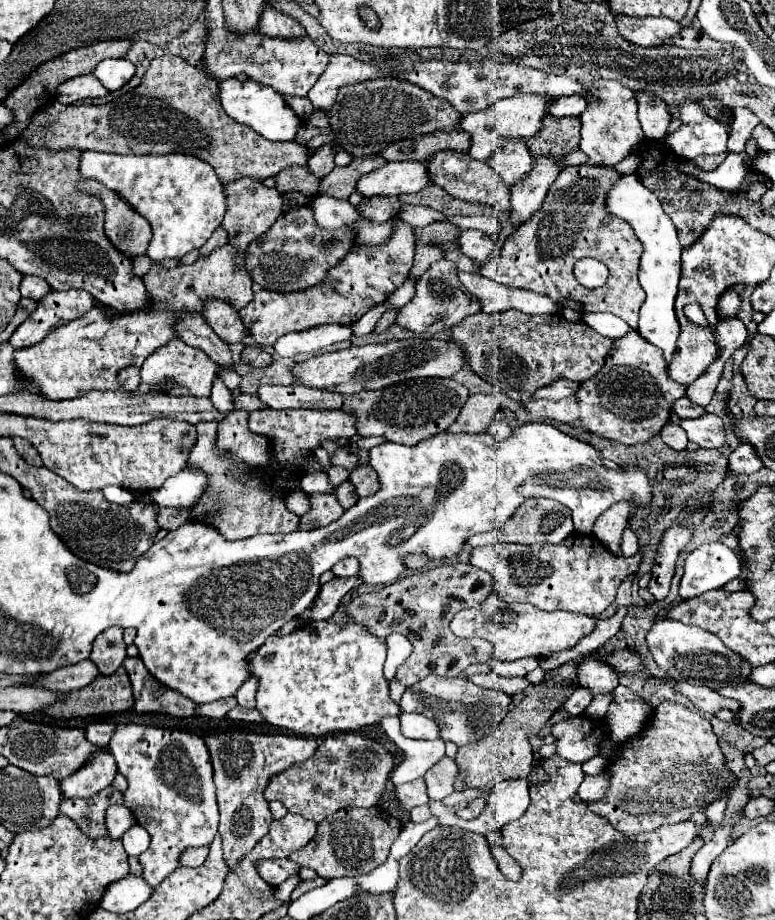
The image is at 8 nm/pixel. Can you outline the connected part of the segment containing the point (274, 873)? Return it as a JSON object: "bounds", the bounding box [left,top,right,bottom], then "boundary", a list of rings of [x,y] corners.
{"bounds":[255,858,299,888],"boundary":[[[285,858],[285,860],[261,860],[255,864],[255,868],[261,874],[261,878],[273,888],[279,886],[283,880],[287,880],[289,876],[299,872],[299,866],[295,862],[291,862],[289,858]]]}

